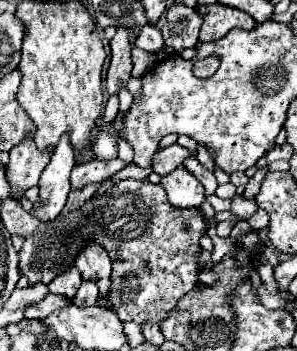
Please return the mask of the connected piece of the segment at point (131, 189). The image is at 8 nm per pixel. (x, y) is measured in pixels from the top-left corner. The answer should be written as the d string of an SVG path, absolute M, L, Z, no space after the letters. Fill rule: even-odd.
M122 180L122 182L114 184L114 188L110 188L110 192L104 192L104 194L100 194L96 198L90 198L86 204L82 204L82 208L78 208L74 212L68 212L68 214L60 214L54 222L40 224L38 232L34 236L28 236L24 246L22 246L22 250L20 250L20 272L30 280L30 284L36 284L36 282L48 284L54 276L60 276L62 272L66 272L66 268L74 266L74 254L78 254L88 242L98 242L102 248L106 248L106 252L108 252L108 256L112 260L112 290L106 296L106 300L112 304L112 310L118 314L118 318L122 322L130 320L130 322L138 322L138 324L160 324L172 312L176 302L198 284L198 272L200 272L198 270L198 254L202 252L200 238L204 234L206 234L206 220L204 220L204 216L200 214L198 208L172 208L172 204L166 200L166 192L164 192L164 188L160 184L150 184L148 180Z

